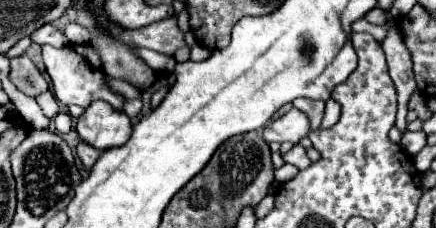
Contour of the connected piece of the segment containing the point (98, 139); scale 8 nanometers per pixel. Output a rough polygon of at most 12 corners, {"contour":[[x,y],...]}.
{"contour":[[104,101],[78,117],[80,141],[106,151],[122,147],[132,121]]}

